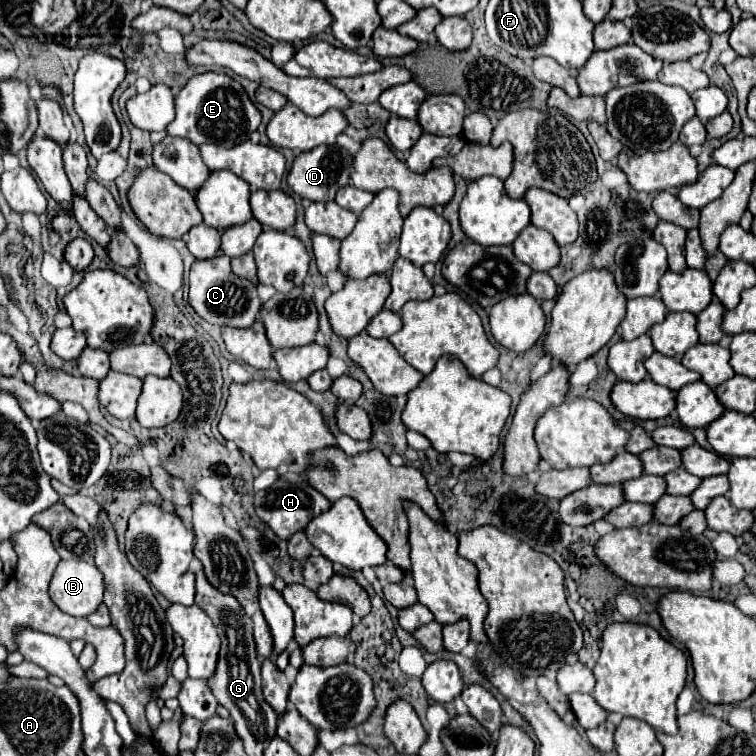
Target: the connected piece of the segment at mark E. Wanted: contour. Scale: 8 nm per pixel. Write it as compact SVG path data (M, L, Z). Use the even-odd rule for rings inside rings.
M215 71L193 75L185 83L185 87L175 95L175 113L175 119L167 127L167 135L187 137L193 145L215 143L227 149L247 141L261 123L261 113L247 97L245 89L235 79Z

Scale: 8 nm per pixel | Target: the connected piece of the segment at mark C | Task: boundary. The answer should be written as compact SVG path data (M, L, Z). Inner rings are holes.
M217 255L213 259L195 261L189 273L189 305L197 311L197 315L215 325L229 327L251 327L261 309L261 301L257 297L257 285L247 279L233 275L229 267L229 257Z

